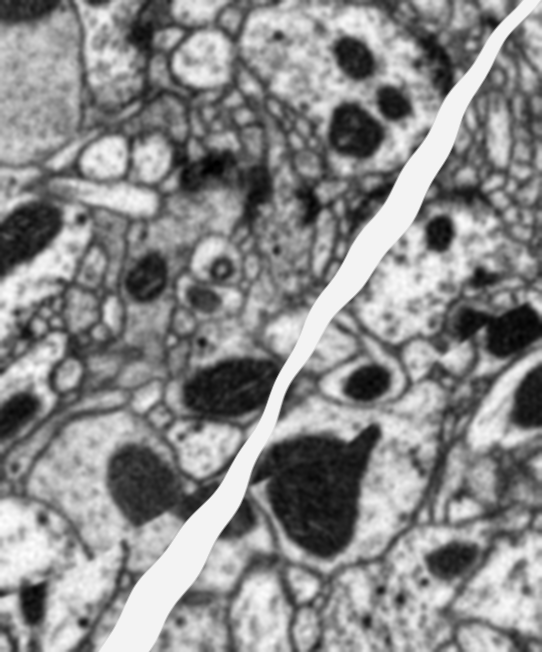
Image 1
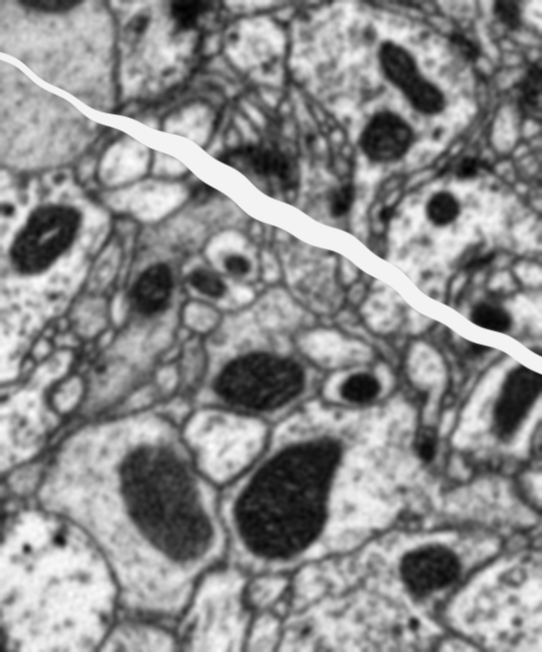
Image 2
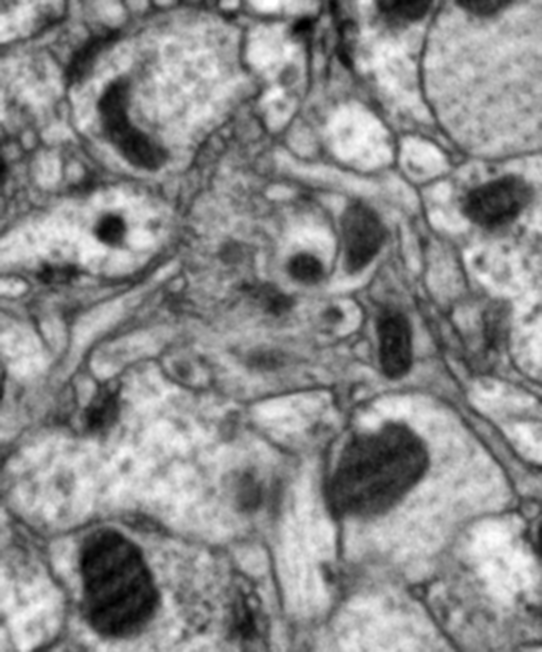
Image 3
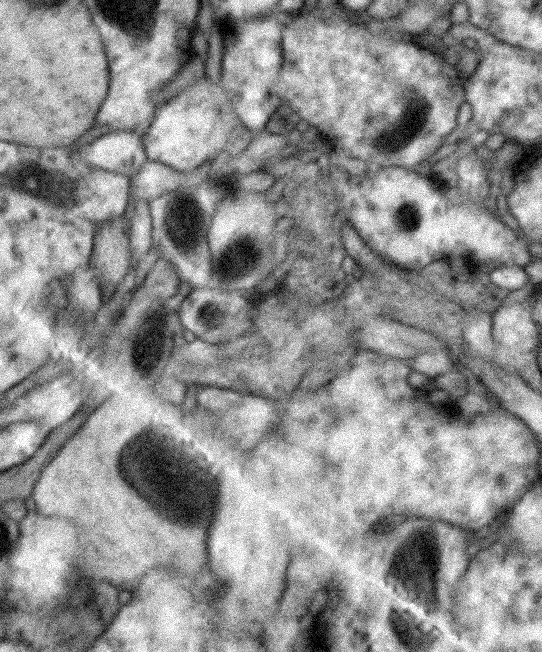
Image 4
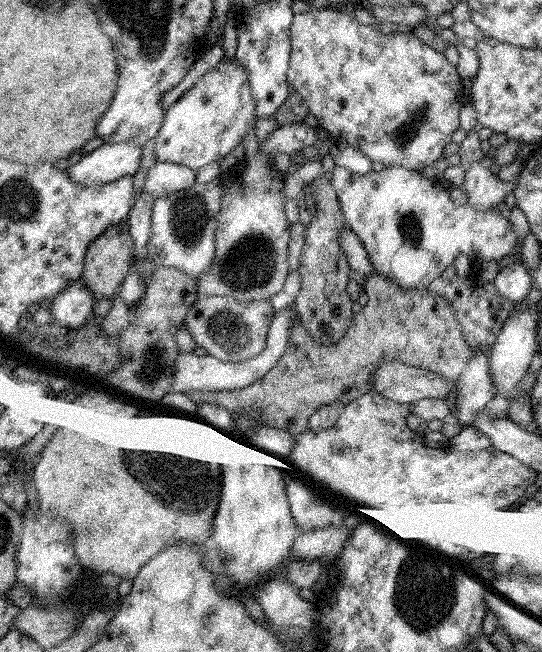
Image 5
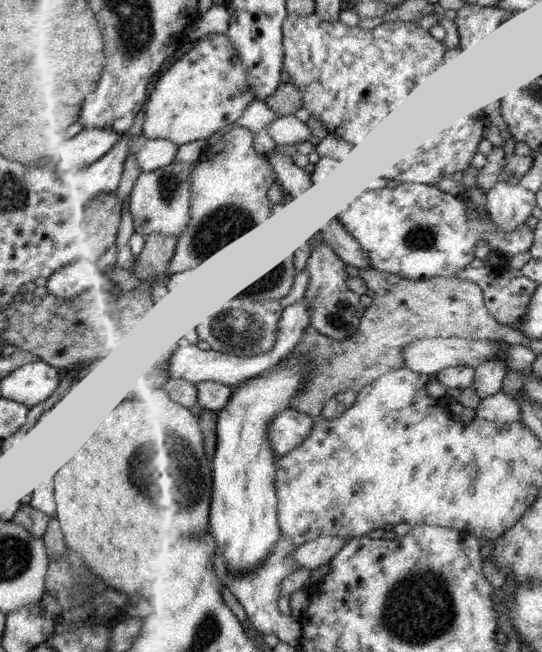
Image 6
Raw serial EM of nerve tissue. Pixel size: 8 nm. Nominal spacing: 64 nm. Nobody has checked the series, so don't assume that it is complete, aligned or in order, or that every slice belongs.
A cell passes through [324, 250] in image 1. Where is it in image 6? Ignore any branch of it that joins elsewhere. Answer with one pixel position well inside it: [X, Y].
[388, 88]

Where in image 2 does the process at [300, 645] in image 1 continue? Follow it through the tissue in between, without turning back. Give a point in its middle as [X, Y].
[262, 641]

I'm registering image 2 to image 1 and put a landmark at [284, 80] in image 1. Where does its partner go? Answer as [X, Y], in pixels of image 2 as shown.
[326, 82]

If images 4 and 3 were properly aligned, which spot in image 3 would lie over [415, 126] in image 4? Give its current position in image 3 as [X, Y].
[111, 130]

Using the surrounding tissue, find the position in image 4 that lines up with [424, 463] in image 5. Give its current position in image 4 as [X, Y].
[427, 428]

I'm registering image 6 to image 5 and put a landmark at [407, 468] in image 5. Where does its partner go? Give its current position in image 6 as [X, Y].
[428, 446]

